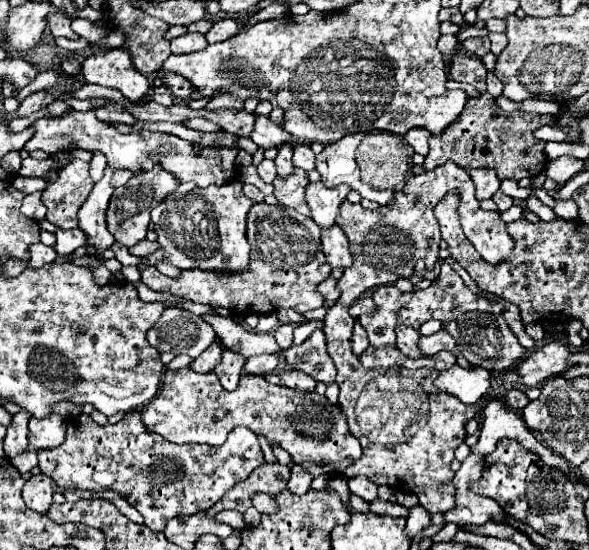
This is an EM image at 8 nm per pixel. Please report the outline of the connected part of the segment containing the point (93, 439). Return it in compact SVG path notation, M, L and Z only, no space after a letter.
M128 412L118 424L98 426L80 414L68 424L66 440L58 448L38 452L38 468L62 490L114 490L144 516L150 530L162 532L174 516L196 514L212 508L224 492L250 476L264 462L258 438L248 428L230 432L226 444L172 444L142 426L140 412Z

